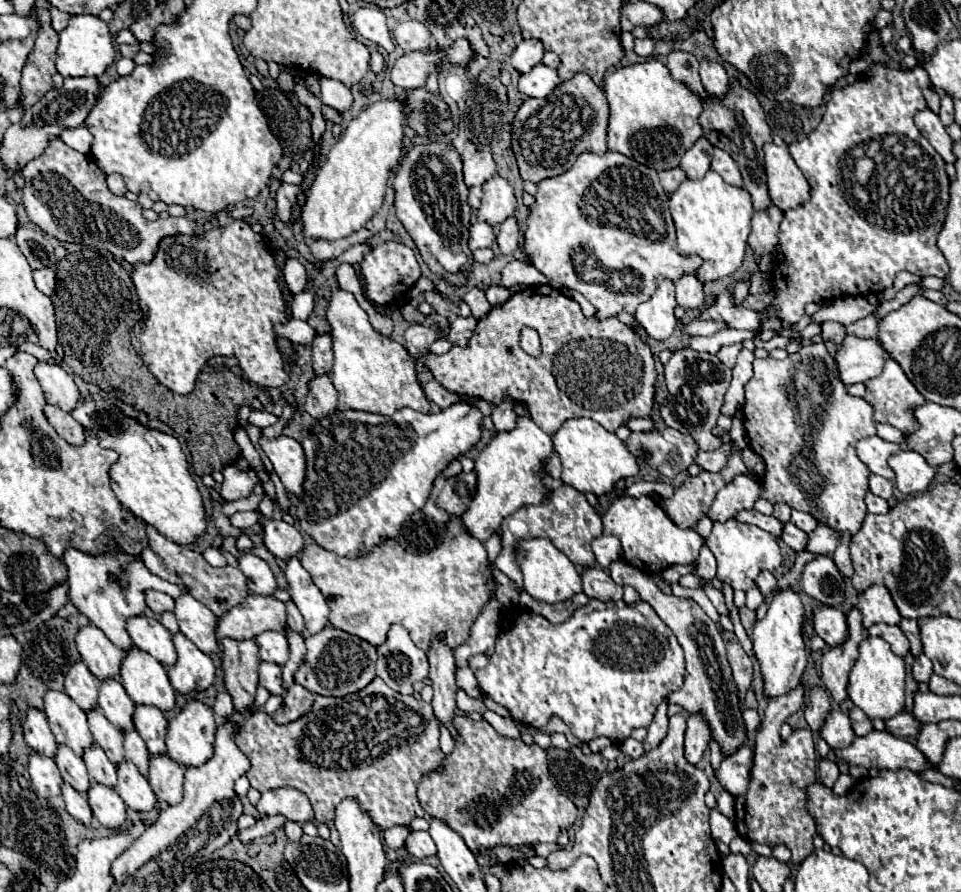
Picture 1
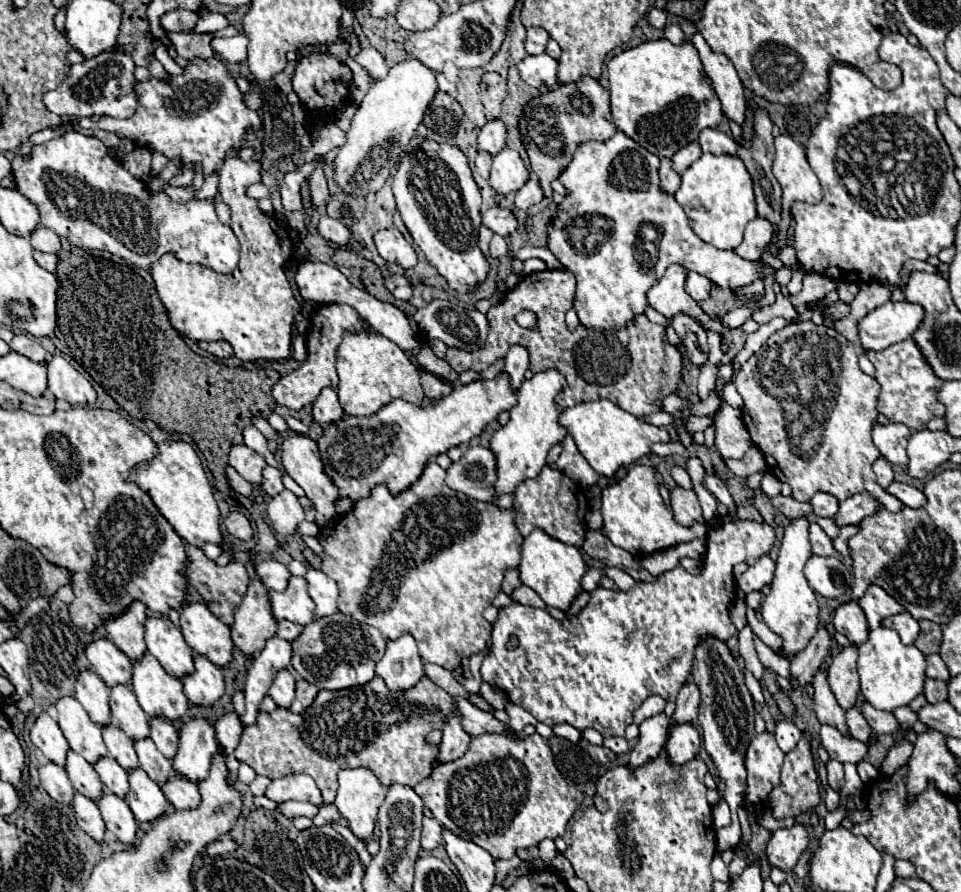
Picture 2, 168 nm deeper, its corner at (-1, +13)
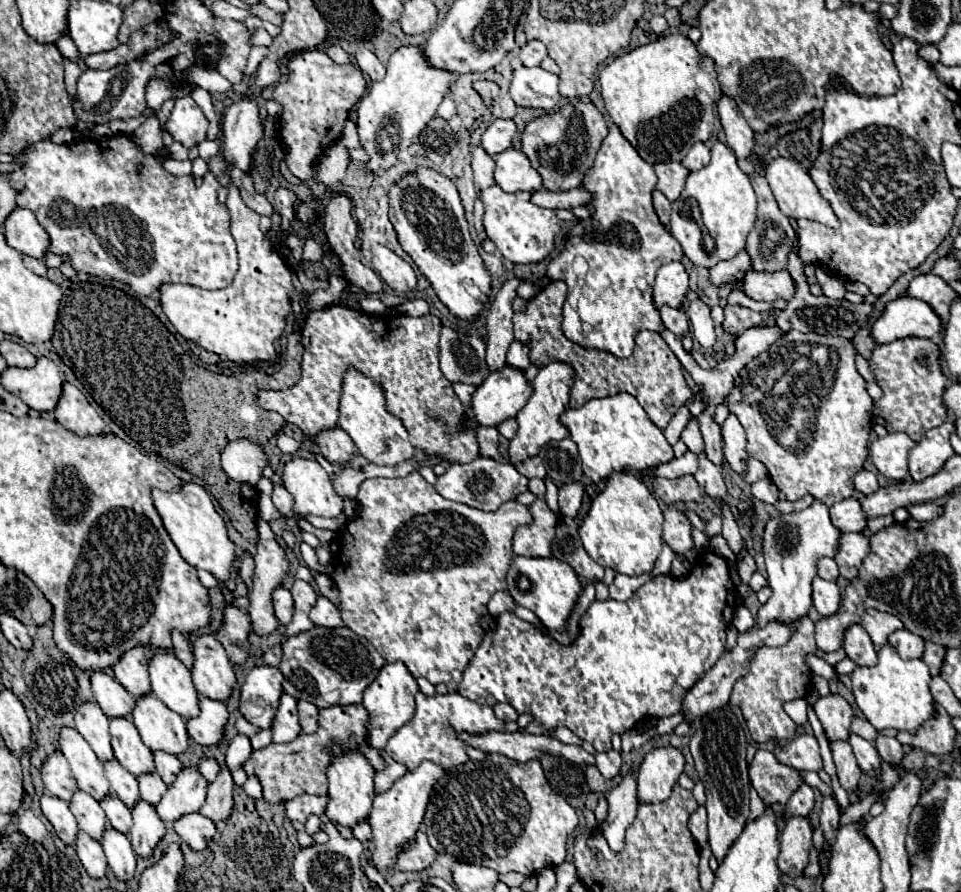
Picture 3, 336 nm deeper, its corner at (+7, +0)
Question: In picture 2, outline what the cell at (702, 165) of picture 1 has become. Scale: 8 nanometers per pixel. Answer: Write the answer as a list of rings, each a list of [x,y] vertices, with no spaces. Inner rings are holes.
[[[693,141],[693,143],[689,143],[687,147],[679,149],[679,151],[671,157],[673,169],[677,169],[679,173],[683,173],[683,171],[685,171],[693,161],[697,161],[701,155],[703,155],[703,151],[701,151],[699,141]]]

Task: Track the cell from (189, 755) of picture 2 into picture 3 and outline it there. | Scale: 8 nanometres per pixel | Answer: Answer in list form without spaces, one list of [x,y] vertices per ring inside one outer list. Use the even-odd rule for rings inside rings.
[[[183,768],[155,810],[165,824],[173,824],[175,820],[191,812],[199,812],[199,808],[205,802],[205,796],[207,796],[207,782],[205,778],[201,778],[199,770]]]

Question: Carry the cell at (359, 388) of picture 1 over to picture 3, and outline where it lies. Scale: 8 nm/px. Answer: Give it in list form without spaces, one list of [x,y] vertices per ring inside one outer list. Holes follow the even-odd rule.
[[[349,368],[345,374],[339,410],[339,426],[351,436],[359,454],[365,456],[369,462],[375,462],[379,466],[397,466],[399,462],[413,458],[415,450],[407,438],[407,430],[399,418],[393,418],[385,410],[385,398],[381,394],[381,388],[375,382],[369,382],[369,378],[365,378],[363,374],[357,374],[357,370],[353,368]]]

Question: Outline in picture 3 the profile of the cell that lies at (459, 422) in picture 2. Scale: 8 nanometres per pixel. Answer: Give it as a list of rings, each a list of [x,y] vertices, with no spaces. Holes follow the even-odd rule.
[[[505,364],[501,370],[491,372],[491,376],[475,390],[473,400],[471,400],[471,408],[469,408],[469,424],[477,426],[477,424],[485,424],[485,426],[497,426],[499,422],[513,418],[529,400],[529,396],[533,394],[533,386],[531,382],[525,378],[525,372],[519,368],[513,368],[509,364]]]

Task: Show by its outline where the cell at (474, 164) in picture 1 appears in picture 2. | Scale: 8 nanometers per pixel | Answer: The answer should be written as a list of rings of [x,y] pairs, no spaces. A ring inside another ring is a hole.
[[[497,119],[489,121],[489,123],[487,123],[485,127],[481,127],[481,131],[479,131],[479,137],[477,137],[479,151],[497,155],[497,153],[503,151],[503,147],[505,147],[505,137],[507,137],[505,125],[501,125],[501,121],[497,121]]]

